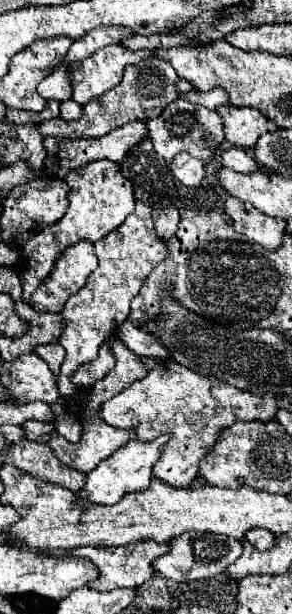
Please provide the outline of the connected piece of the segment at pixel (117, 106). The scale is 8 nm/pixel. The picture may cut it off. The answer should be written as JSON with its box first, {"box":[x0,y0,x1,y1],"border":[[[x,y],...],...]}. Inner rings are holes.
{"box":[39,59,191,139],"border":[[[147,59],[139,63],[137,67],[127,67],[123,73],[123,79],[117,87],[111,91],[103,93],[101,97],[89,101],[83,105],[83,115],[81,119],[75,121],[65,121],[61,117],[55,117],[51,121],[43,121],[39,125],[39,133],[43,137],[55,137],[55,139],[89,139],[89,137],[103,137],[105,133],[113,131],[115,127],[121,127],[133,119],[151,119],[157,117],[169,103],[179,99],[181,93],[191,91],[191,85],[181,79],[171,65],[159,59]]]}

